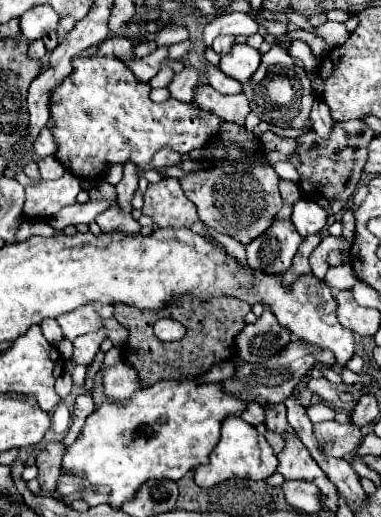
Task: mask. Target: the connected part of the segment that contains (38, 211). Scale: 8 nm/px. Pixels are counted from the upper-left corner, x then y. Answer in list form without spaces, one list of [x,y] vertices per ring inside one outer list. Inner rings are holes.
[[[28,162],[24,166],[24,172],[30,178],[40,180],[38,186],[26,188],[26,204],[24,204],[26,216],[36,220],[48,220],[64,206],[76,202],[76,196],[80,192],[80,178],[76,178],[70,170],[66,170],[64,176],[58,180],[42,180],[36,162]]]

